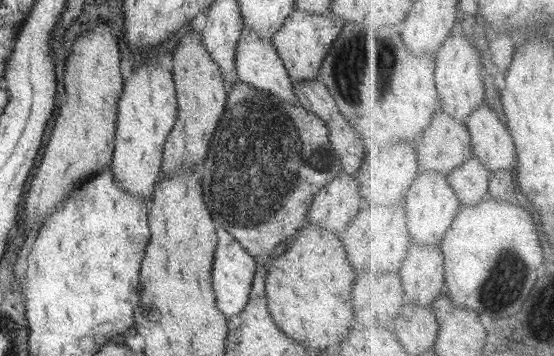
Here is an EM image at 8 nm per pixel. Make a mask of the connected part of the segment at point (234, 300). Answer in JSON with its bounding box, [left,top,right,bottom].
[211,227,257,319]

